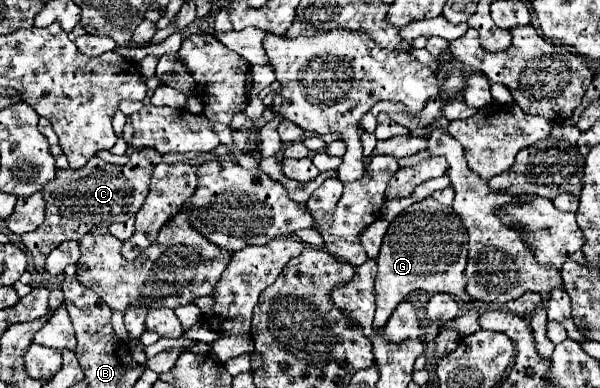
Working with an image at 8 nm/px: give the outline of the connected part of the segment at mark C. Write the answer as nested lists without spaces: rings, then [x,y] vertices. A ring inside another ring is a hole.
[[[153,148],[145,150],[135,150],[131,154],[131,160],[125,166],[115,166],[99,156],[93,156],[83,168],[73,170],[73,168],[57,168],[57,176],[45,184],[45,220],[37,232],[29,232],[21,236],[21,242],[25,248],[33,254],[35,268],[39,272],[45,272],[45,258],[47,254],[59,246],[65,240],[81,240],[91,228],[97,226],[111,226],[115,222],[125,222],[131,216],[137,214],[141,208],[147,192],[149,192],[149,182],[153,168],[161,162],[189,162],[195,164],[196,152],[187,154],[161,154]]]

